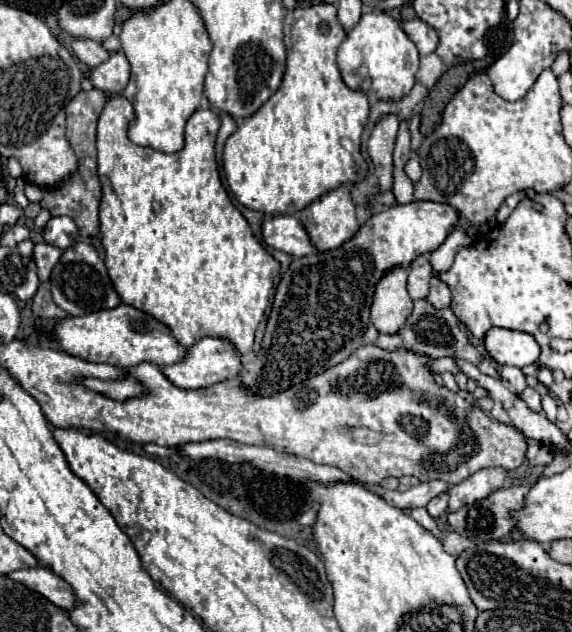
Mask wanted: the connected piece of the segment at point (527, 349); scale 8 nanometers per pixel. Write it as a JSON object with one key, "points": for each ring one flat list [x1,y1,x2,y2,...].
{"points":[[491,328,485,334,485,352,489,358,493,358,497,364,517,366,523,368,527,364,533,364,539,358,539,346,531,334,503,330,503,328]]}

